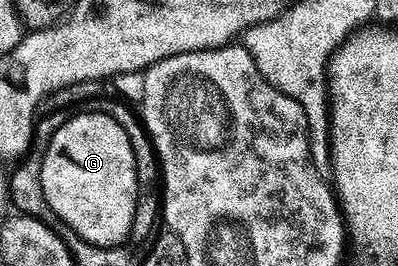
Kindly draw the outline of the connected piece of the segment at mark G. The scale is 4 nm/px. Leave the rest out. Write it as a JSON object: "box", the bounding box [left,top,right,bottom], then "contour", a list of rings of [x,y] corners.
{"box":[41,112,139,246],"contour":[[[110,112],[72,113],[67,122],[61,124],[57,132],[53,132],[41,160],[41,188],[45,192],[45,200],[48,201],[49,208],[53,208],[53,212],[89,244],[118,246],[128,241],[139,186],[129,136],[125,136],[125,128],[117,124],[117,120]]]}

